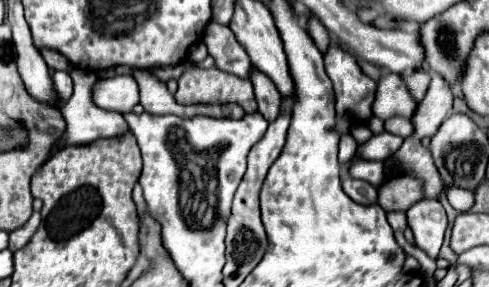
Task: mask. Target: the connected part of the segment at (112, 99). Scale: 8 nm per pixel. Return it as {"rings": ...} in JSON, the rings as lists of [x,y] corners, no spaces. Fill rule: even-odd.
{"rings":[[[113,76],[99,78],[93,84],[93,102],[99,108],[115,110],[115,112],[131,112],[135,104],[139,104],[139,88],[133,76]]]}

